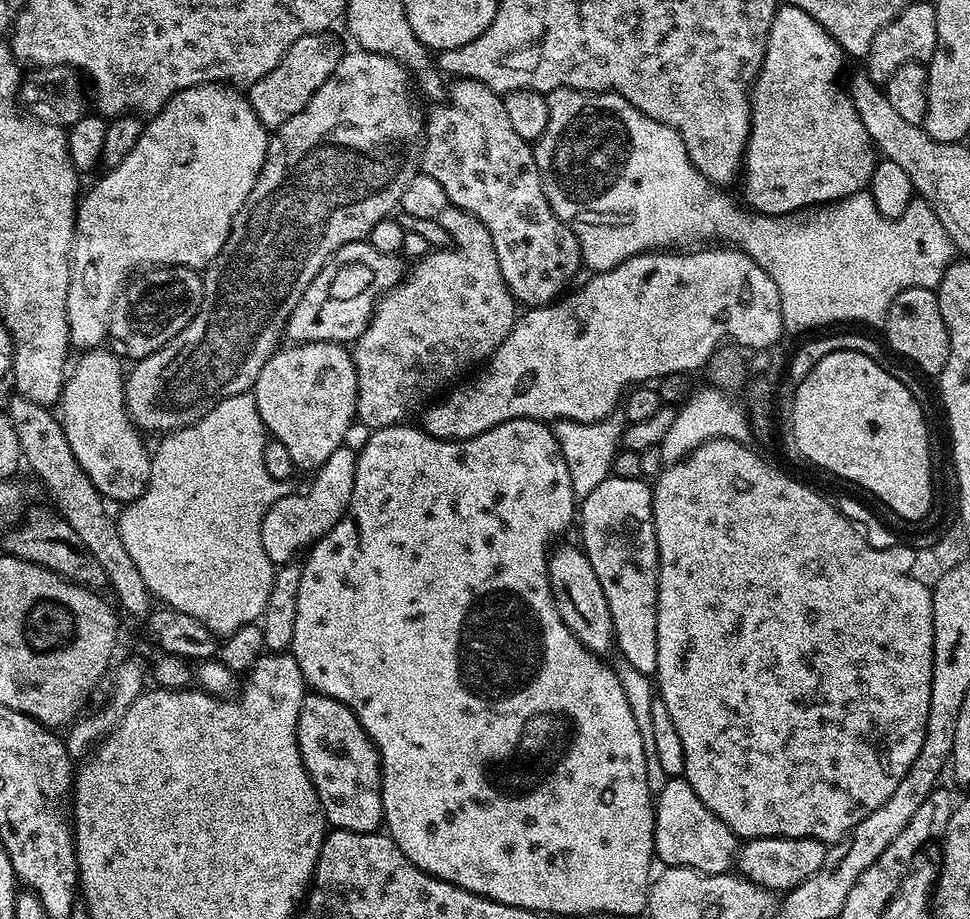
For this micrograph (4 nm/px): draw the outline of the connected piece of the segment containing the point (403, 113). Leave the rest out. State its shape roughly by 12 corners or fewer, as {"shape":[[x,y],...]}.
{"shape":[[348,50],[268,141],[141,433],[255,385],[298,298],[399,209],[426,114]]}

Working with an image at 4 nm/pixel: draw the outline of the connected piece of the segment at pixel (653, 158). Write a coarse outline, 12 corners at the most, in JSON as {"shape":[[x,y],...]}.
{"shape":[[617,92],[547,93],[534,144],[589,273],[721,241],[791,333],[942,282],[927,200],[736,205]]}

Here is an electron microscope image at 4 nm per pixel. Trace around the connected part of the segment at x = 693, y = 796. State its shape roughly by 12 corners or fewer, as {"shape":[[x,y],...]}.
{"shape":[[684,778],[655,797],[661,865],[723,876],[738,838]]}

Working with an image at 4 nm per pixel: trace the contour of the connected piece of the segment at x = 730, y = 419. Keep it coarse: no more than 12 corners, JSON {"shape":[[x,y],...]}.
{"shape":[[718,388],[693,391],[659,448],[676,464],[711,440],[748,444],[748,413]]}

